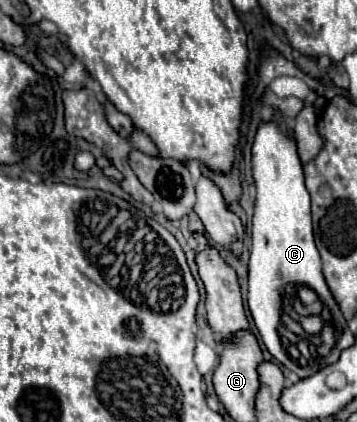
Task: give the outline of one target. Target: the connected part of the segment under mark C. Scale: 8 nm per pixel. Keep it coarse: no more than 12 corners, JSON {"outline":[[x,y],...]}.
{"outline":[[257,130],[249,310],[269,354],[283,302],[307,286],[341,312],[321,274],[293,138]]}

